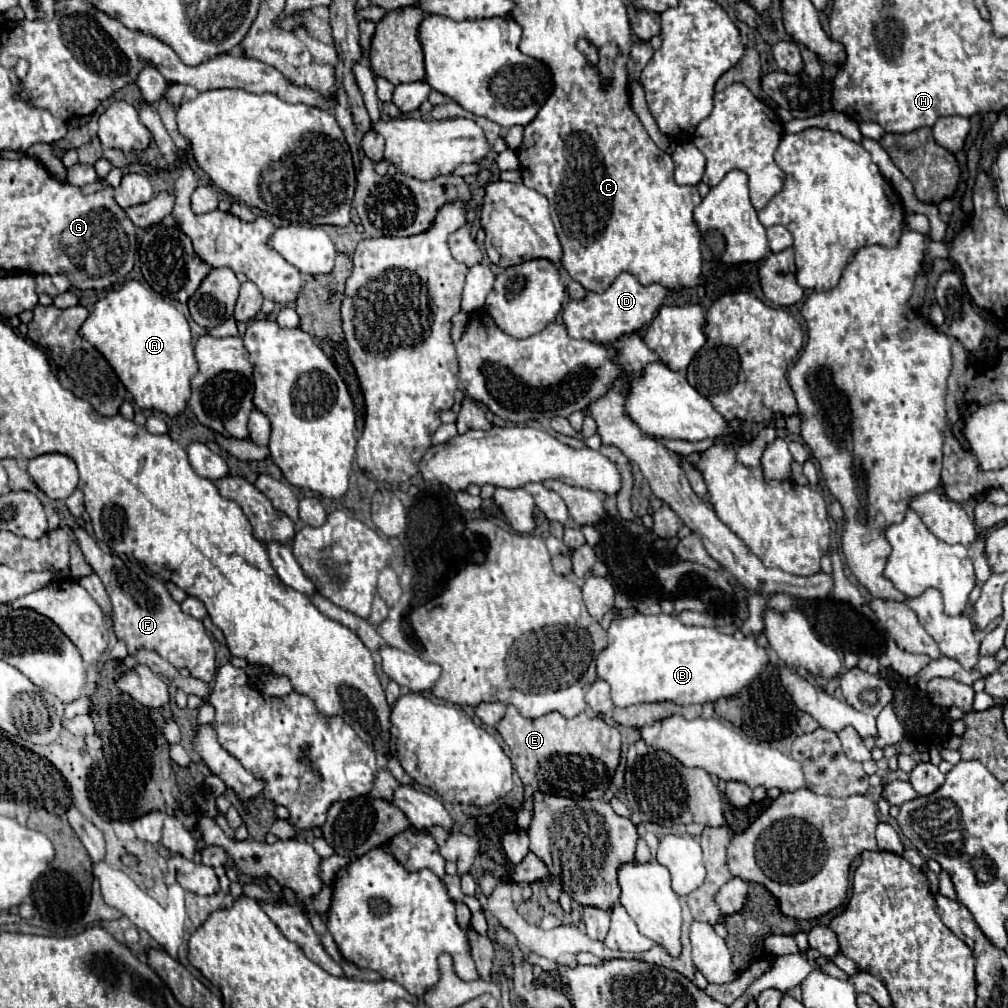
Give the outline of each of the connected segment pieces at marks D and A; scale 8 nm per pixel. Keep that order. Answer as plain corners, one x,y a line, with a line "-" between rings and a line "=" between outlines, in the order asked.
622,272
604,294
588,292
584,300
570,300
562,312
564,324
572,338
582,338
600,344
614,344
624,334
634,334
646,328
660,310
666,294
668,294
666,288
662,288
660,284
642,286
632,274
=
130,280
120,290
108,292
106,298
94,304
90,318
82,324
78,332
108,360
124,388
132,394
134,402
142,410
158,410
168,416
178,416
186,410
190,400
190,380
198,372
190,326
182,312
178,312
172,304
158,298
150,288
142,286
136,280

